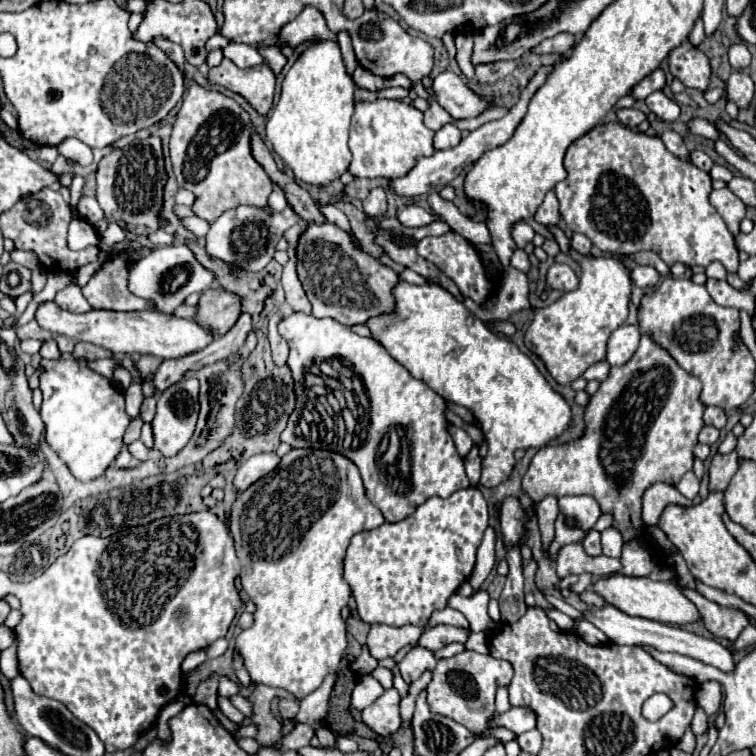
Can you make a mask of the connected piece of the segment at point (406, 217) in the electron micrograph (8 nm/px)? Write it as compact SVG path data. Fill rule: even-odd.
M410 204L406 206L404 210L398 212L398 220L404 224L404 226L412 226L412 228L420 228L420 226L428 226L432 222L438 222L440 216L432 214L432 212L426 212L424 208L416 206L416 204Z

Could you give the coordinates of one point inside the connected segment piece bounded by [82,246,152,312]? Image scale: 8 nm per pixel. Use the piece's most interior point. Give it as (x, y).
(108, 289)

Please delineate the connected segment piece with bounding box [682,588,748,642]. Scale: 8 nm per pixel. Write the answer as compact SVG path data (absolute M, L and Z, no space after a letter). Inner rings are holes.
M682 588L682 590L696 604L700 614L704 616L706 630L710 634L714 634L716 638L724 638L724 640L734 642L738 638L738 634L748 626L748 616L744 612L734 610L734 608L724 608L724 606L704 598L696 590L686 590L686 588Z

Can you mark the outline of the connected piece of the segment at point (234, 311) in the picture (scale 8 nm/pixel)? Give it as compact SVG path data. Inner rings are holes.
M208 288L200 296L196 322L202 326L212 326L216 336L226 334L242 314L242 298L222 288Z

